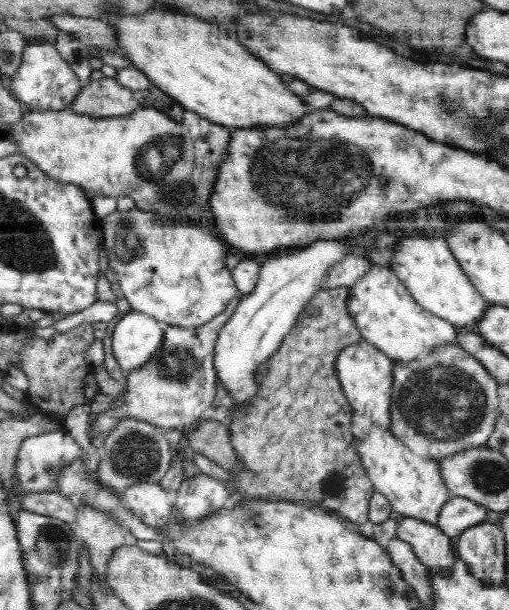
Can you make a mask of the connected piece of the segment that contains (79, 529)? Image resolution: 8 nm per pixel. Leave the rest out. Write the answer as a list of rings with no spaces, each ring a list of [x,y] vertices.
[[[77,503],[78,512],[71,523],[75,539],[87,549],[93,580],[108,585],[107,564],[115,548],[136,543],[136,537],[108,513],[88,504]]]

